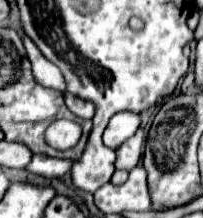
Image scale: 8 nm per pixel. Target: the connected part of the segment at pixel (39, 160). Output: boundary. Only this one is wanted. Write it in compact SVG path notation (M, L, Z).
M35 154L27 166L29 172L45 176L45 178L61 178L63 174L69 172L69 168L71 168L71 160L59 160L59 158L51 158L43 154Z

